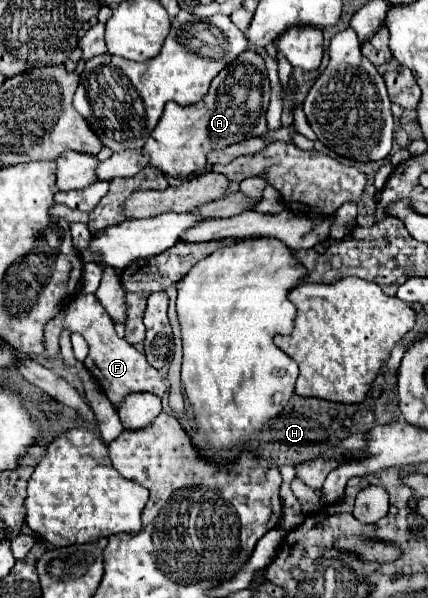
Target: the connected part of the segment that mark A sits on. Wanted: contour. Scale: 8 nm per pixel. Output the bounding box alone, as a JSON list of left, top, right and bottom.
[142,48,270,178]

